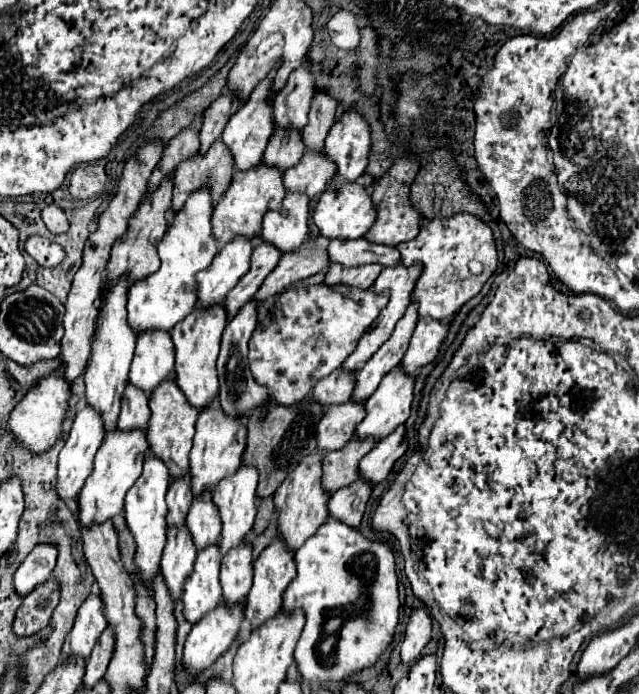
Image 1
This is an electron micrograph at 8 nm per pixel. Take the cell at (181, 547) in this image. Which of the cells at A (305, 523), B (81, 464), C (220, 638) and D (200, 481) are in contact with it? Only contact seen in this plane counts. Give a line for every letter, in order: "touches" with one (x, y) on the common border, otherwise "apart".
A: apart
B: apart
C: apart
D: apart

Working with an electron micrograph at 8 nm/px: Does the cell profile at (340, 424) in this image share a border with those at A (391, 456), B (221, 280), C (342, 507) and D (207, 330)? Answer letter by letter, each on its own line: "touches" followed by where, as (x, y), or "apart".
A: apart
B: apart
C: apart
D: apart

